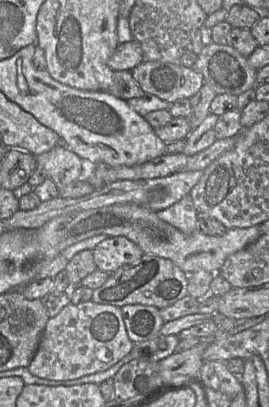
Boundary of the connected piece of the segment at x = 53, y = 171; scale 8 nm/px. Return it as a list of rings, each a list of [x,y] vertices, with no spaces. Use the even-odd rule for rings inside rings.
[[[63,143],[48,152],[35,156],[37,167],[41,167],[60,190],[81,176],[82,159]]]

